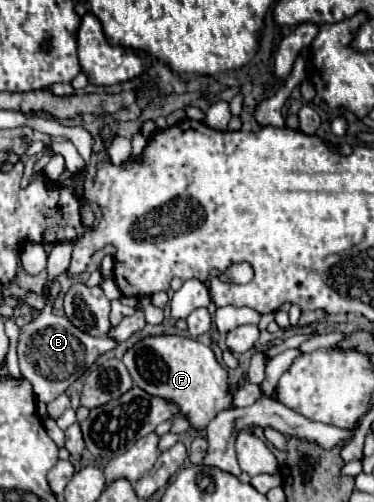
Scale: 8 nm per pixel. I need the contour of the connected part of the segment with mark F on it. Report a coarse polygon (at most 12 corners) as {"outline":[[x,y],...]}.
{"outline":[[150,336],[122,362],[198,432],[232,406],[202,342]]}

